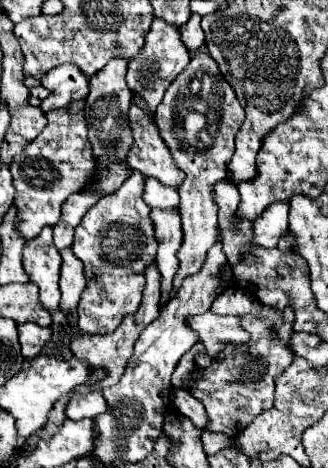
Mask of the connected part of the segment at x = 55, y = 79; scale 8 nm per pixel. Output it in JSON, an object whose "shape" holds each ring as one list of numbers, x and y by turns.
{"shape":[[59,65,57,69,51,69,41,79,41,85,49,91,49,97,39,105,43,113,67,107,71,101,85,99,89,93,89,79,75,65]]}

